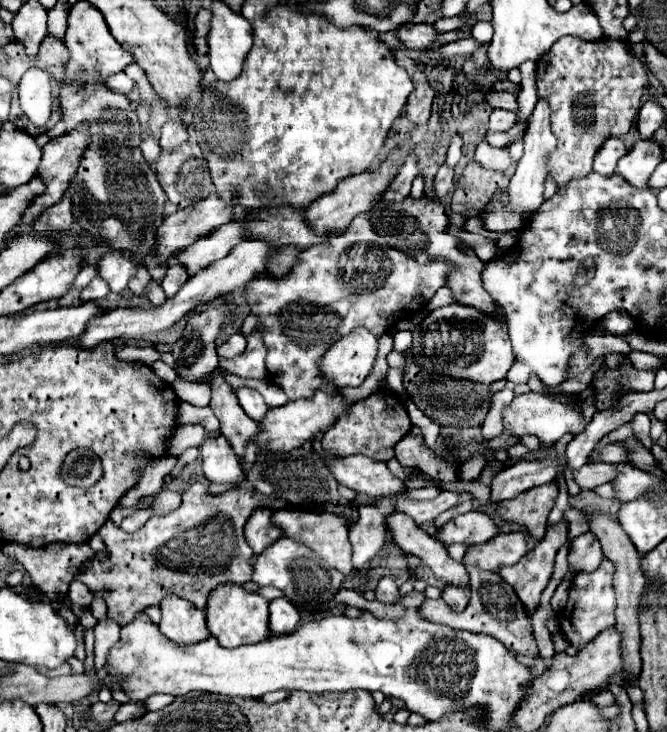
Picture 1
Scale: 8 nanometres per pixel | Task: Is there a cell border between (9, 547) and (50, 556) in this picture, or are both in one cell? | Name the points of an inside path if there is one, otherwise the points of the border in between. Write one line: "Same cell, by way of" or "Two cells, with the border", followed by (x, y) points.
Same cell, by way of (17, 549)

